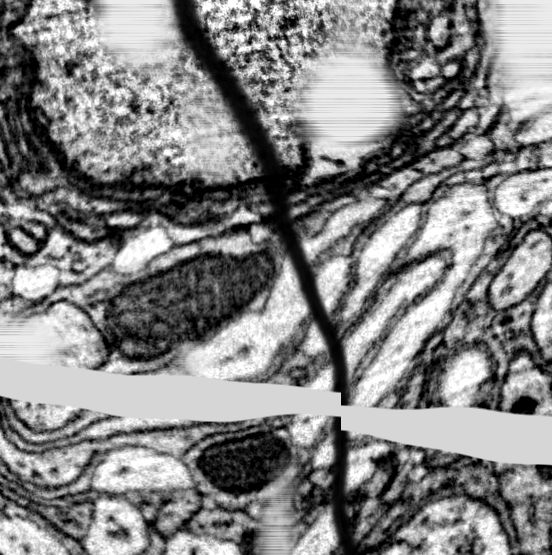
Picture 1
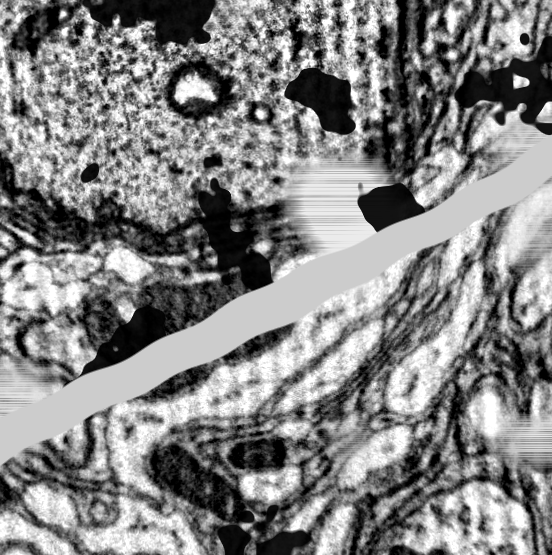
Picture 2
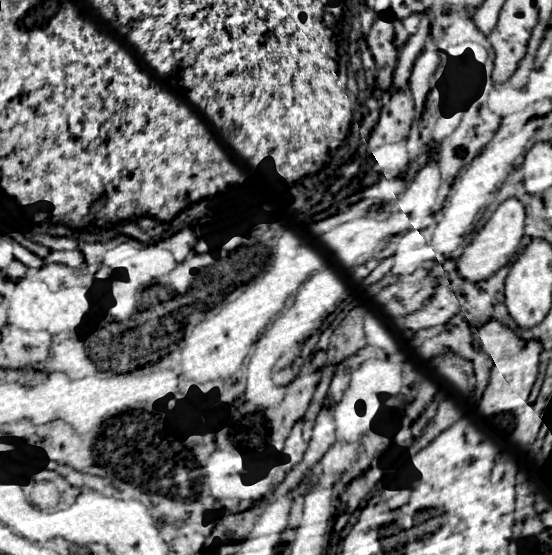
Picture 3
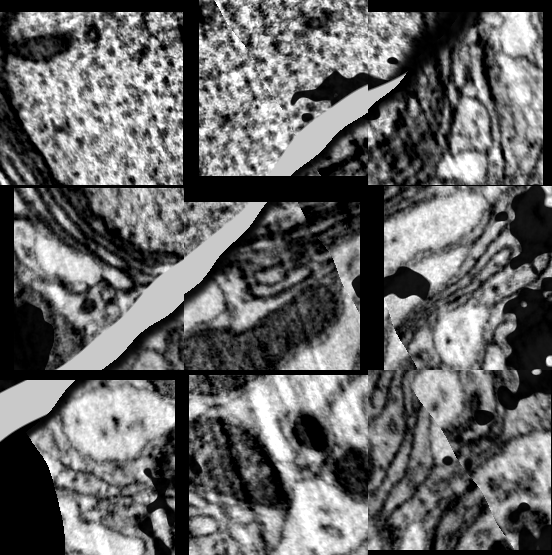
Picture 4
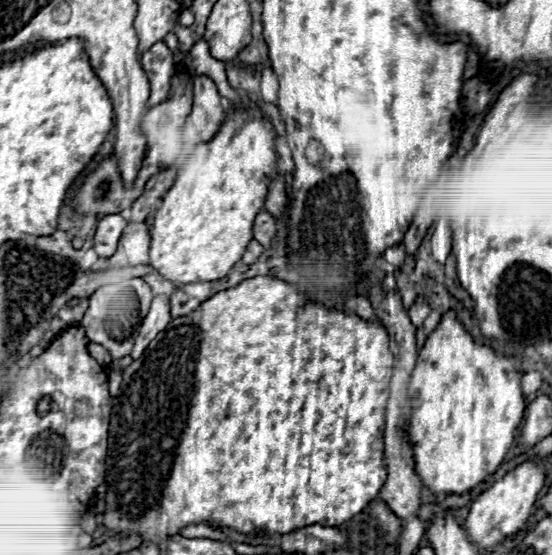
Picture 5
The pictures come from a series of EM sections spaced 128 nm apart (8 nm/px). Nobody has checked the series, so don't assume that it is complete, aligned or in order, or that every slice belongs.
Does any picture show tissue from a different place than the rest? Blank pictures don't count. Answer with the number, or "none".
5

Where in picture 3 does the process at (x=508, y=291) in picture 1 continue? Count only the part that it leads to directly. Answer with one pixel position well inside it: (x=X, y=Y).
(x=496, y=244)

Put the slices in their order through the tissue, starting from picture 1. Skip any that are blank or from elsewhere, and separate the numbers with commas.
1, 2, 3, 4

